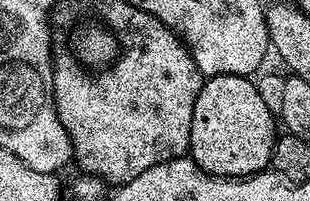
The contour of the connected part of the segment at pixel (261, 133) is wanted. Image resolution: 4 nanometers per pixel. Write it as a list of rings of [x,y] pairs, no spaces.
[[[215,76],[205,78],[195,100],[195,112],[191,116],[191,140],[188,157],[199,168],[216,178],[244,180],[262,173],[272,163],[273,145],[279,137],[275,116],[263,104],[252,77]]]

